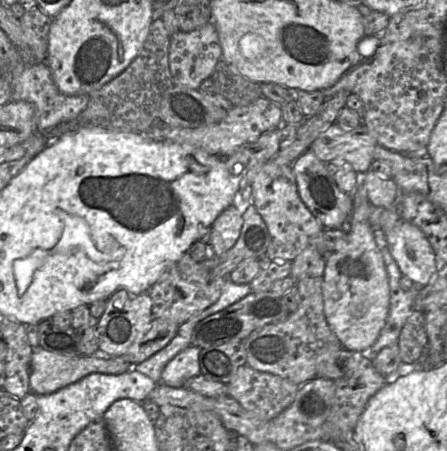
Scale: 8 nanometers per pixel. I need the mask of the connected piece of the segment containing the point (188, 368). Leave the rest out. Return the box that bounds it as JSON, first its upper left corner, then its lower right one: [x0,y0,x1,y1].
[160,346,201,388]

